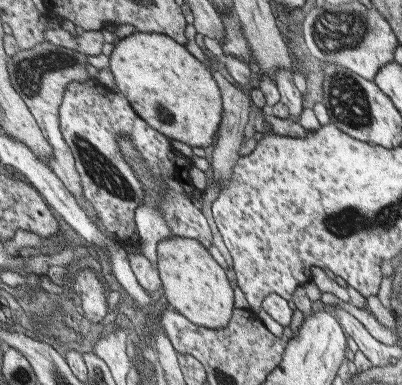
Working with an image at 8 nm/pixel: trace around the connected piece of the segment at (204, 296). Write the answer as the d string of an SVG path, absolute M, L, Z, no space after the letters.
M173 235L158 244L158 255L160 285L169 304L199 326L228 327L234 318L235 292L225 268L211 256L207 247L197 239Z

